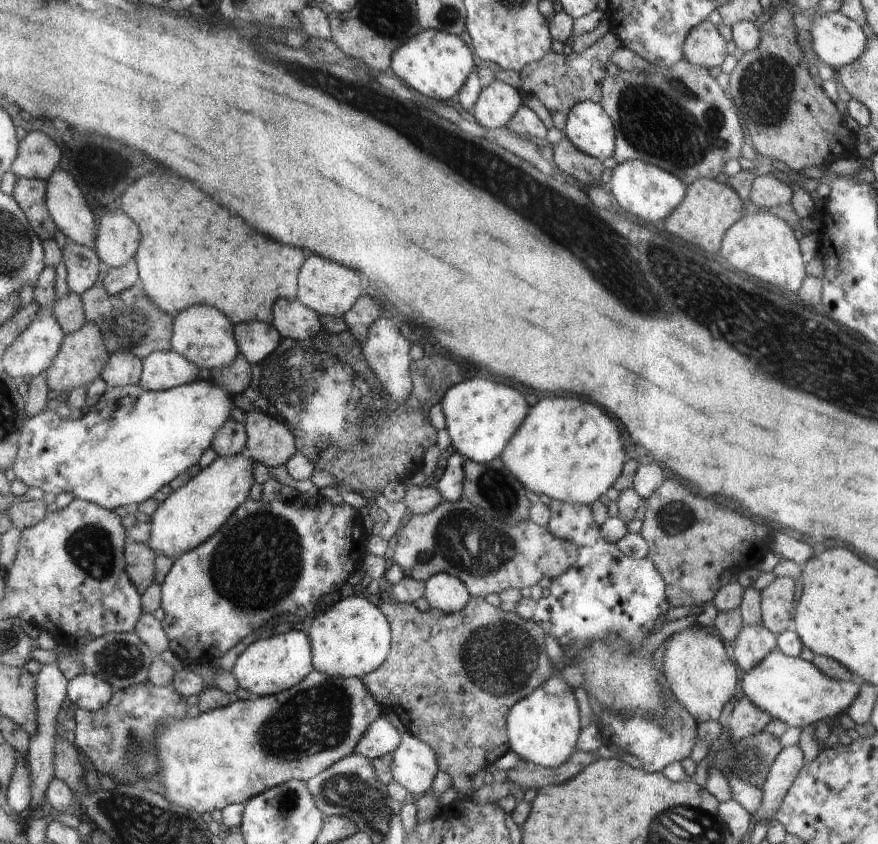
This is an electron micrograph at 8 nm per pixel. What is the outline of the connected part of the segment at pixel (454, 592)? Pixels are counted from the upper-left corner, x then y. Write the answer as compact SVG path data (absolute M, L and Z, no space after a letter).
M439 573L426 580L424 598L432 608L444 613L455 613L467 606L471 593L459 577Z

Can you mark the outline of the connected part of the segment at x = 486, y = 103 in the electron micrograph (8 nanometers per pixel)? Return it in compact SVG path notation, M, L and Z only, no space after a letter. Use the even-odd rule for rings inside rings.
M496 79L480 92L473 116L482 126L492 130L506 127L523 105L523 99L519 89Z

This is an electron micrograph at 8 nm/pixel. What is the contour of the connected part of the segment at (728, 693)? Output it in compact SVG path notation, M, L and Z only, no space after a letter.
M691 627L672 634L665 642L662 673L678 702L688 709L696 722L718 720L738 686L738 670L728 660L720 638Z

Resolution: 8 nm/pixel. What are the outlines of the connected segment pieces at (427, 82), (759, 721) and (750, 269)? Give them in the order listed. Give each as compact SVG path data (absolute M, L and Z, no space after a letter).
M422 29L418 36L392 53L391 67L394 74L416 92L444 102L454 98L464 87L474 70L474 56L458 36L439 30Z
M746 697L735 701L728 722L730 737L739 741L762 732L770 722L770 715L771 713L764 712L764 709L758 708Z
M750 211L748 216L732 224L722 239L722 258L738 272L752 278L760 278L768 284L780 286L788 292L796 292L804 280L804 260L798 242L787 221L770 212Z

